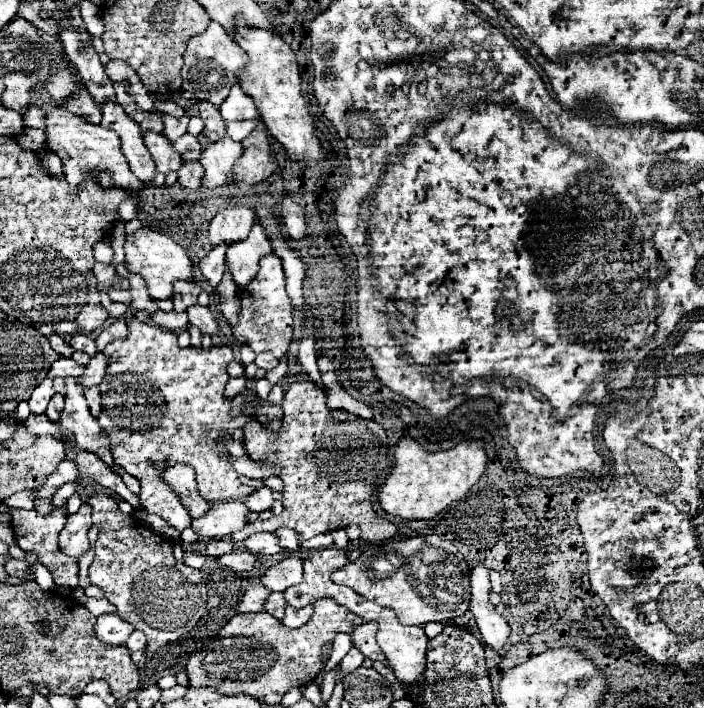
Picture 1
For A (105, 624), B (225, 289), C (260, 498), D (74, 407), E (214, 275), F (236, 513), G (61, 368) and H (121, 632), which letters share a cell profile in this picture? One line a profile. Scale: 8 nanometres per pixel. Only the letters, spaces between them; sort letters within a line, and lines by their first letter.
A H
B
C
D
E
F
G

